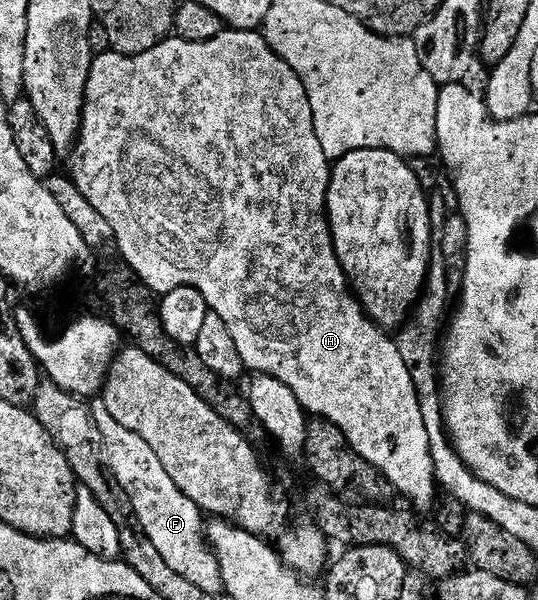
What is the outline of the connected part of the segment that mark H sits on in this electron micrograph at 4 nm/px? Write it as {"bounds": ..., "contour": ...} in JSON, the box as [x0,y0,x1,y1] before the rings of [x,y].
{"bounds":[70,28,438,510],"contour":[[[229,28],[209,41],[187,41],[186,39],[172,35],[169,36],[167,41],[161,43],[161,45],[156,45],[150,51],[139,53],[133,57],[127,57],[121,53],[113,52],[93,56],[92,66],[90,67],[90,79],[86,83],[86,95],[84,96],[84,118],[80,124],[80,135],[76,139],[76,144],[71,146],[71,157],[72,170],[70,170],[70,176],[72,182],[78,187],[78,191],[82,191],[82,195],[86,195],[87,201],[106,218],[106,223],[110,223],[115,248],[120,248],[120,253],[124,256],[121,257],[123,264],[127,265],[129,269],[133,269],[142,279],[142,283],[146,283],[146,287],[150,287],[152,292],[157,295],[174,291],[174,287],[178,287],[179,285],[189,285],[198,291],[202,291],[202,299],[206,299],[209,310],[218,315],[222,315],[222,323],[226,323],[226,328],[229,329],[230,336],[234,339],[234,344],[238,346],[238,355],[242,355],[242,363],[244,364],[245,370],[252,372],[253,369],[253,374],[273,377],[282,383],[286,383],[286,387],[290,387],[290,391],[294,391],[294,395],[304,409],[305,414],[311,415],[316,419],[323,419],[334,423],[334,427],[338,427],[338,431],[342,431],[342,435],[346,435],[346,439],[350,443],[352,450],[358,455],[362,455],[362,459],[366,459],[366,463],[378,467],[378,471],[382,471],[382,475],[387,479],[389,486],[395,492],[397,489],[402,496],[409,497],[413,501],[411,504],[417,510],[428,508],[428,510],[431,510],[433,508],[434,502],[438,497],[436,472],[434,471],[434,459],[430,455],[430,435],[426,431],[426,419],[422,419],[422,407],[418,399],[418,391],[414,387],[414,379],[410,379],[410,370],[406,367],[406,363],[402,359],[402,351],[398,351],[395,340],[385,330],[381,329],[375,321],[368,318],[368,312],[361,307],[356,294],[352,292],[348,284],[348,277],[344,274],[342,263],[338,263],[338,255],[334,251],[332,232],[328,226],[328,215],[326,212],[328,208],[328,188],[330,187],[330,179],[332,178],[332,165],[328,160],[326,151],[322,151],[322,143],[318,143],[318,131],[314,131],[314,111],[310,107],[310,99],[306,95],[306,87],[302,83],[302,79],[298,79],[298,75],[290,67],[290,63],[283,61],[268,46],[266,39],[259,32]]]}

